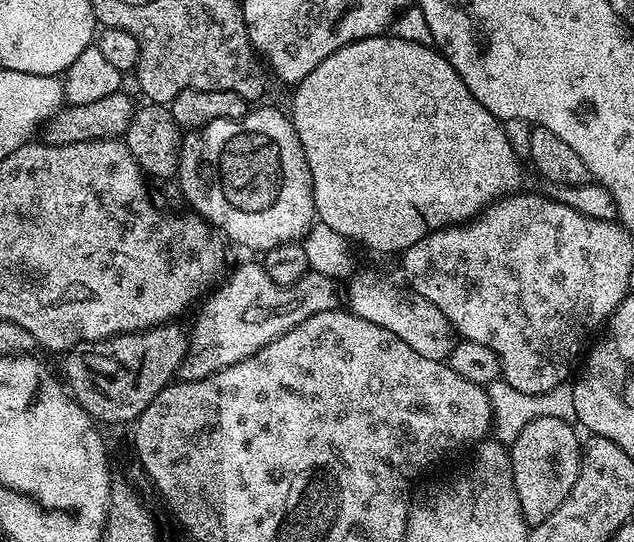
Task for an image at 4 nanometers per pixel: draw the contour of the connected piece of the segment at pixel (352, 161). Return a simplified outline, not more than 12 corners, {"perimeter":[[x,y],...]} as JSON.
{"perimeter":[[436,48],[327,55],[291,120],[317,217],[400,255],[521,186]]}

